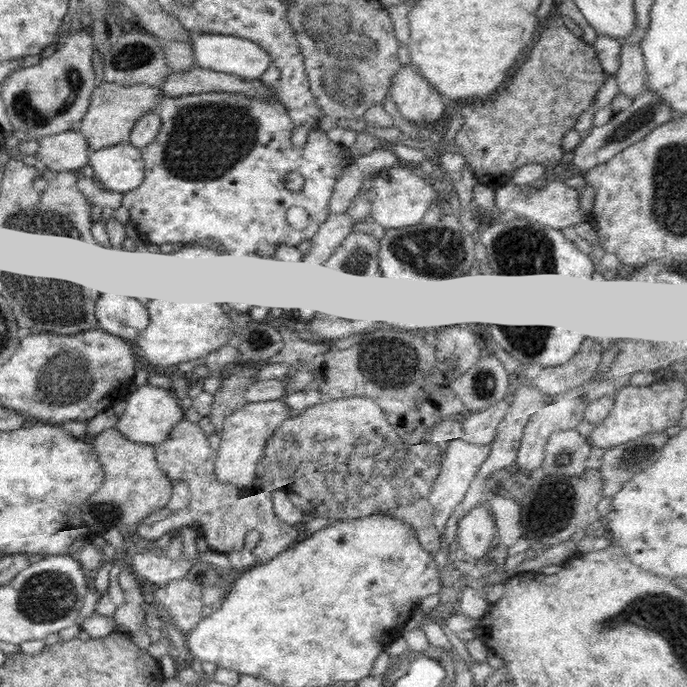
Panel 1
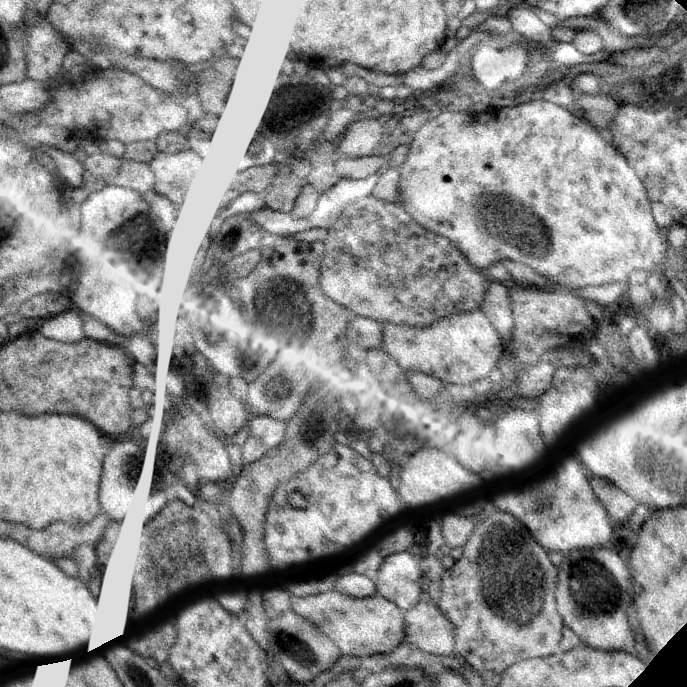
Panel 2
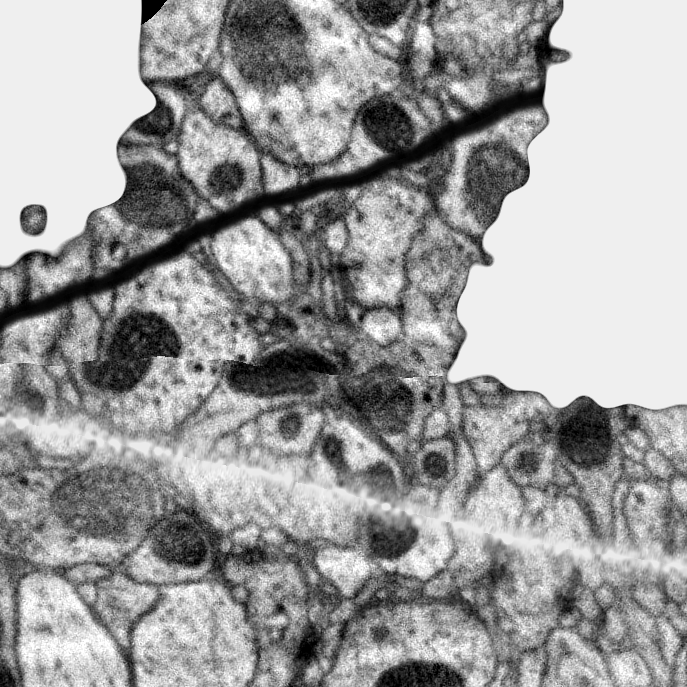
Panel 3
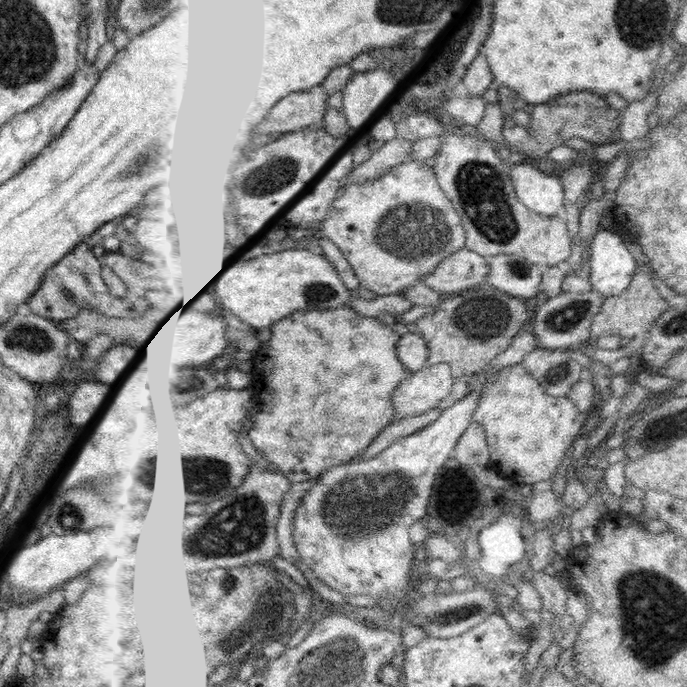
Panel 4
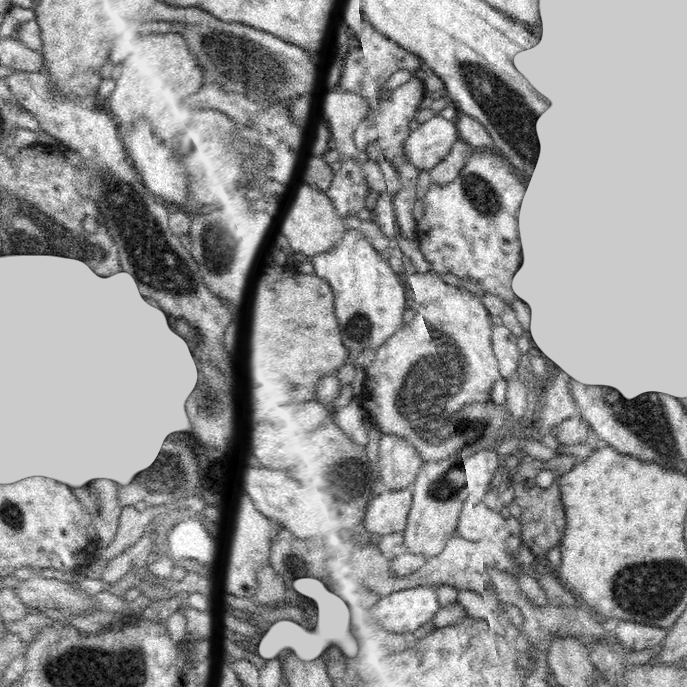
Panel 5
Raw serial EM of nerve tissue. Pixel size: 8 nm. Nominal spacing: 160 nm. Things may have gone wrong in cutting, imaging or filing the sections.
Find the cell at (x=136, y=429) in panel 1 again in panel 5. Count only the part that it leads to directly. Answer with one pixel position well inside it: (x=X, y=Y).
(x=305, y=216)

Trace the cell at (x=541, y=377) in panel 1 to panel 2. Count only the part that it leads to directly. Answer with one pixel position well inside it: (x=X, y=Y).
(x=102, y=168)

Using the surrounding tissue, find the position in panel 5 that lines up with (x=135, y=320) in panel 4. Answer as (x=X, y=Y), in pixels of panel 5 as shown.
(x=354, y=142)

